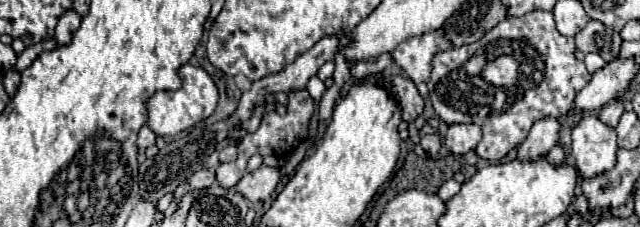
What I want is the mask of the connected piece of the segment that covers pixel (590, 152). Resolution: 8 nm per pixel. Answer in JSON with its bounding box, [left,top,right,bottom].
[573,113,617,179]

